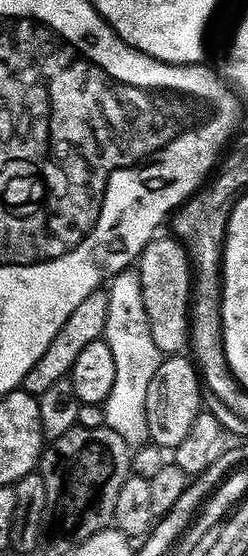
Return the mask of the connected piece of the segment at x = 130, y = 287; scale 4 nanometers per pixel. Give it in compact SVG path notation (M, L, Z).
M128 267L110 278L110 285L111 289L106 290L108 318L105 320L102 340L107 342L109 351L113 351L117 375L113 375L113 391L109 391L107 400L102 404L103 419L106 428L117 431L117 435L121 435L128 445L138 447L148 440L145 391L149 391L149 383L165 355L157 343L153 343L153 335L149 331L149 315L145 315L145 299L141 299L138 272Z

